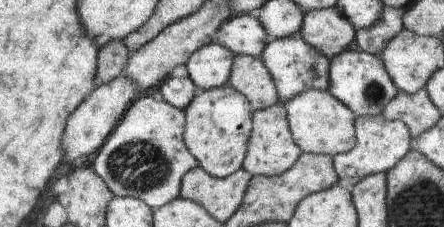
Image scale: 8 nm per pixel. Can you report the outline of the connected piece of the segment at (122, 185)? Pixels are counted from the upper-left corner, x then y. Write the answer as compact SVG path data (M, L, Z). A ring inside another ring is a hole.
M138 96L131 103L90 166L101 175L114 197L138 198L155 211L179 197L184 174L199 167L199 162L184 142L184 111L152 97Z

